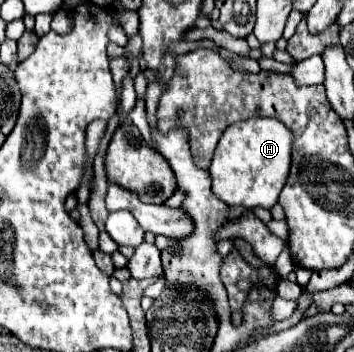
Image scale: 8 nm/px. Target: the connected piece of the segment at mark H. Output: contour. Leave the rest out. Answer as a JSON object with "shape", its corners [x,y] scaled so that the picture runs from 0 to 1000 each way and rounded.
{"shape":[[[715,332],[647,355],[607,423],[590,491],[602,509],[602,548],[647,588],[766,594],[805,531],[822,469],[828,378],[782,338]]]}

